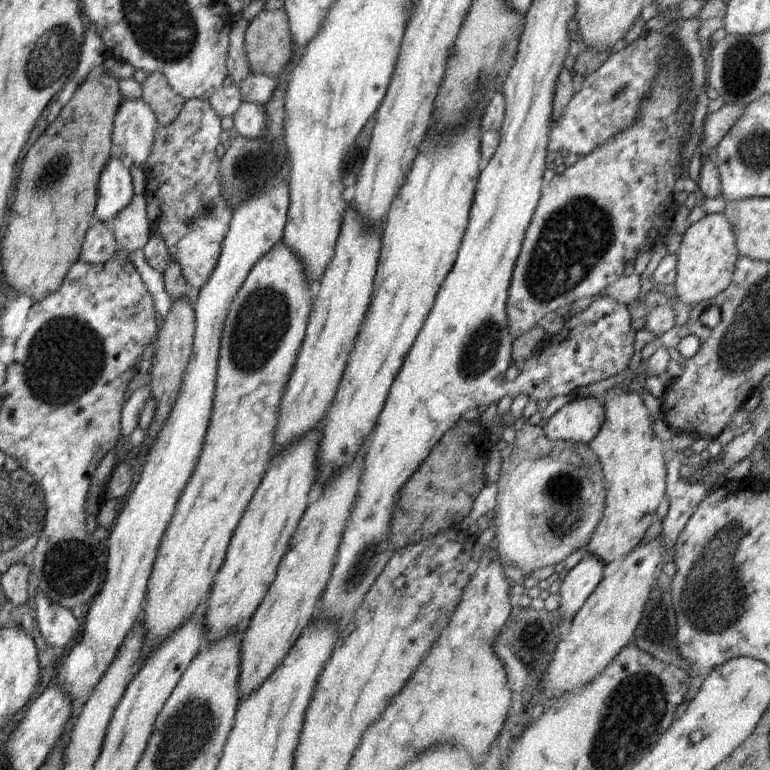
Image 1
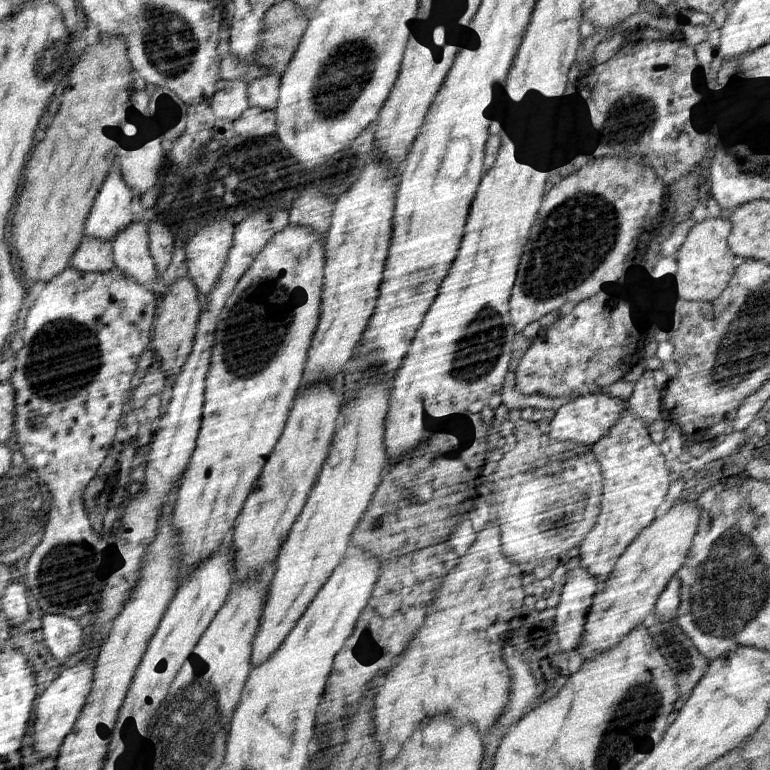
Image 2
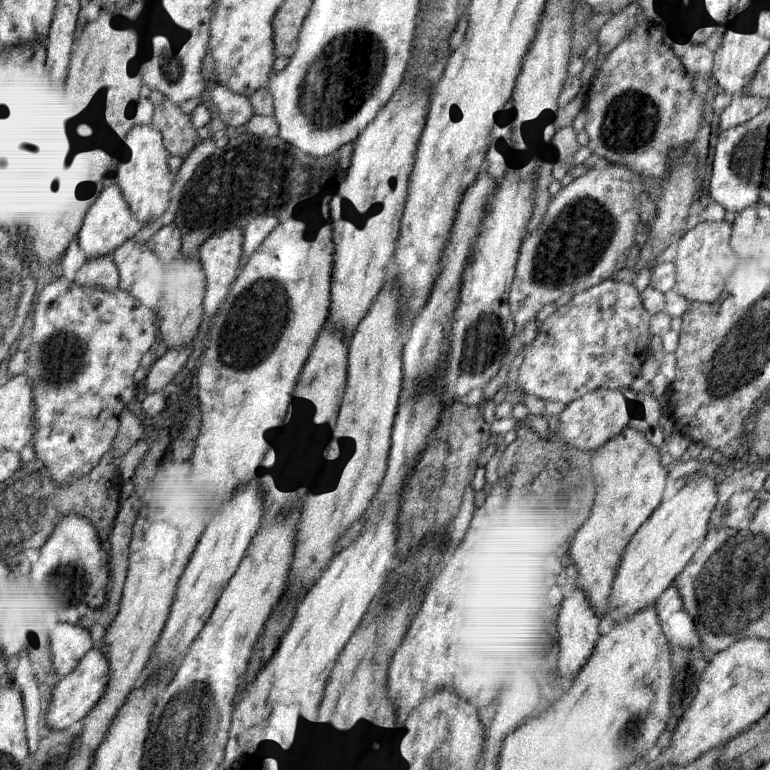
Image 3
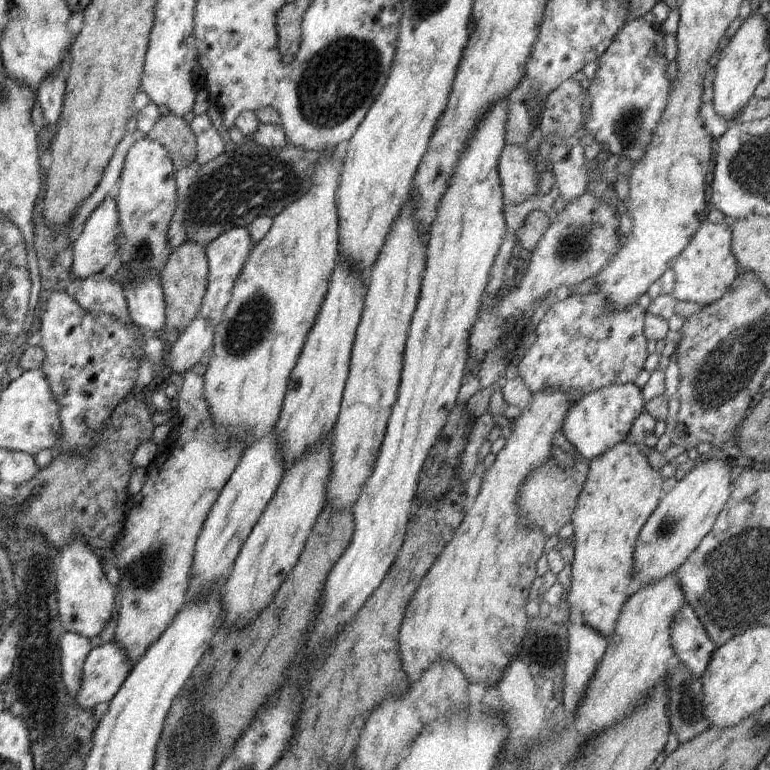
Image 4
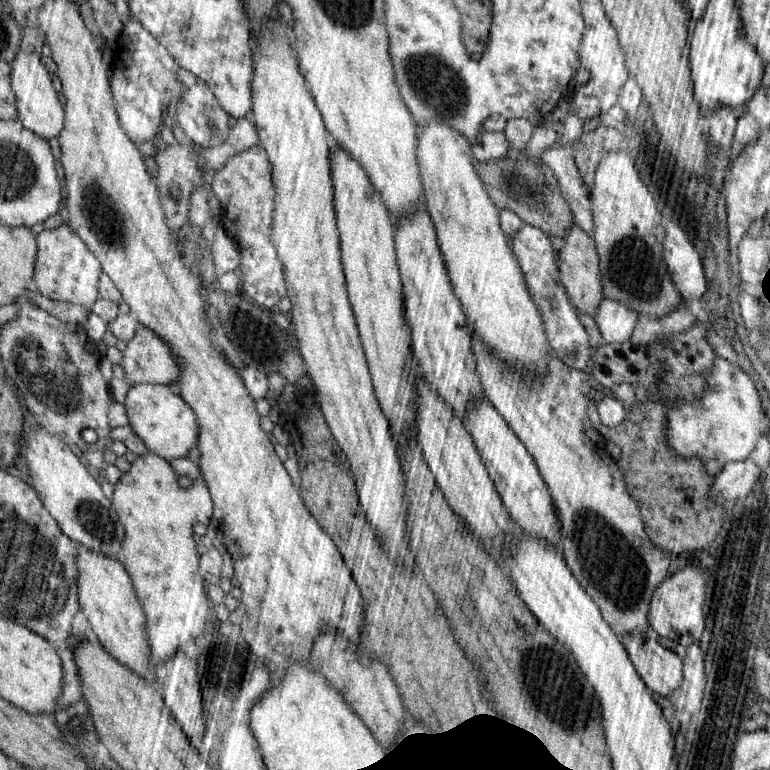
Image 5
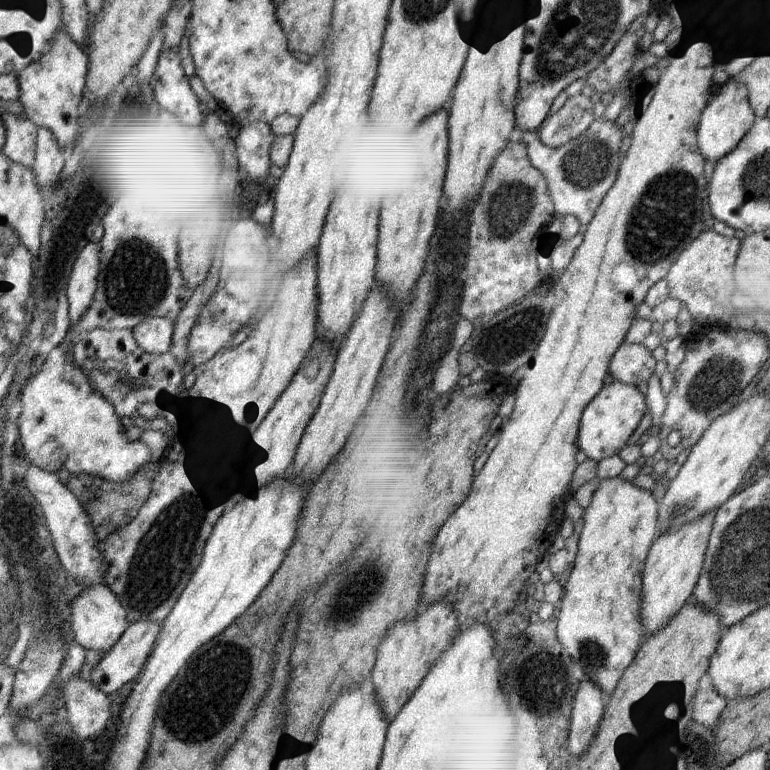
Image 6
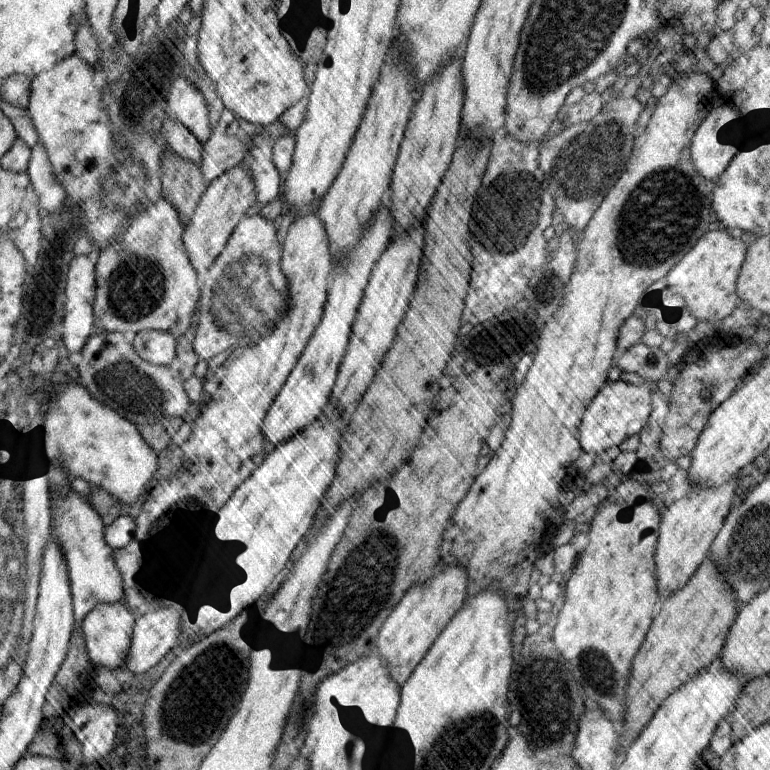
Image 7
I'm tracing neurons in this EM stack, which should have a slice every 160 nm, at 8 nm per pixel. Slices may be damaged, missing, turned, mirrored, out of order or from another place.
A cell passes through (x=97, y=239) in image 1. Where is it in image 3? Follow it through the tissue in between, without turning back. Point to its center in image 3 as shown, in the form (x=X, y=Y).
(x=102, y=271)

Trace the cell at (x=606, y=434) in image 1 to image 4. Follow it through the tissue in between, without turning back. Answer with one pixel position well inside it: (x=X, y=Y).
(x=622, y=491)

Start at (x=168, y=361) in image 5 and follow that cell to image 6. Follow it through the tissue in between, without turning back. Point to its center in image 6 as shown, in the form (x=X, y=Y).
(x=632, y=364)

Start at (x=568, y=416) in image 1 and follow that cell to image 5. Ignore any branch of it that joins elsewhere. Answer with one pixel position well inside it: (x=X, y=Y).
(x=166, y=425)

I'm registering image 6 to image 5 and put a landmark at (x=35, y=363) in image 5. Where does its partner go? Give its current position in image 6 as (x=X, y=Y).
(x=734, y=363)

